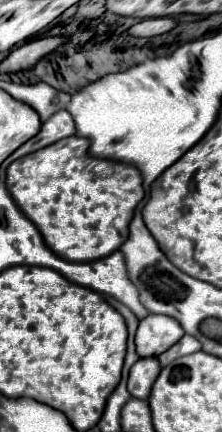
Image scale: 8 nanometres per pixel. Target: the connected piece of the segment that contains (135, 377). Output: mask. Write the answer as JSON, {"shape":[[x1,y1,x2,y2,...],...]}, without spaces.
{"shape":[[139,358,131,372,129,372,129,382,127,388,131,392,131,396,135,398,147,398,151,392,153,382,157,380,161,372,161,364,157,358]]}

